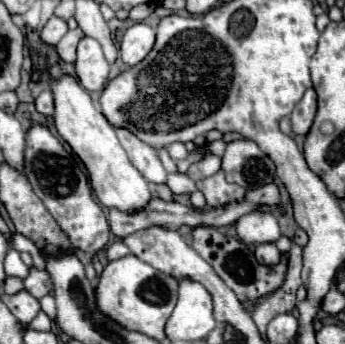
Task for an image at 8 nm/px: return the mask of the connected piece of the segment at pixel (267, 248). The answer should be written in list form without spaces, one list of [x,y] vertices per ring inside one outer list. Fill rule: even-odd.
[[[262,243],[262,245],[256,245],[256,259],[262,263],[262,265],[276,265],[280,263],[280,257],[282,253],[278,251],[278,247],[274,243]]]

